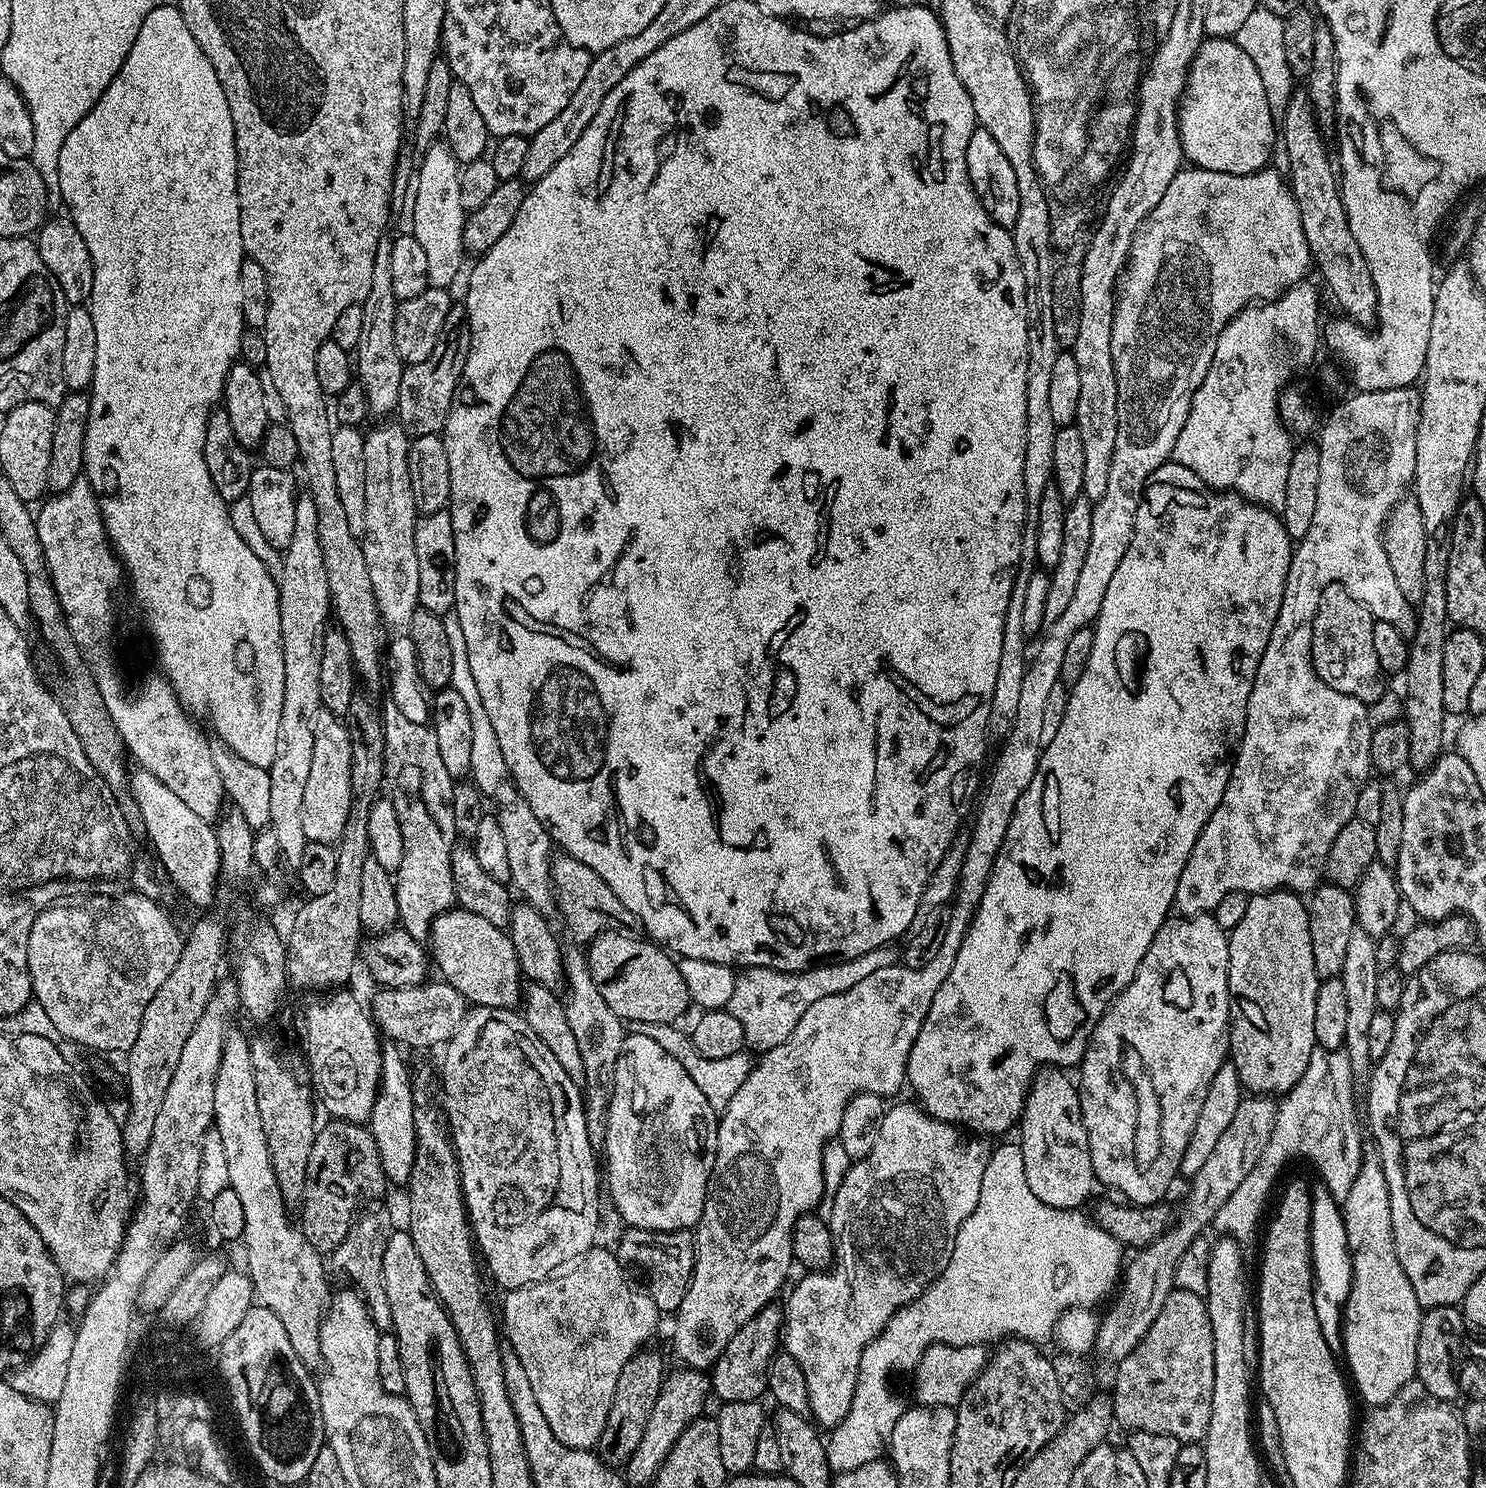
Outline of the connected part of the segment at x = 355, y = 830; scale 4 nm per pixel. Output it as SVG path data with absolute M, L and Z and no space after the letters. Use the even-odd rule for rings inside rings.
M358 694L352 702L350 702L350 710L346 717L348 725L348 737L350 738L350 782L352 783L352 805L349 808L349 814L346 818L345 828L341 832L336 848L336 861L338 862L338 870L334 870L334 883L326 889L326 894L318 894L317 896L308 896L305 904L297 910L292 916L292 925L288 928L288 936L286 932L286 951L288 953L288 974L293 985L297 984L300 988L324 988L320 990L340 990L345 987L344 984L352 976L356 964L358 968L358 953L362 943L362 929L360 927L360 919L358 918L358 905L360 896L362 895L362 866L366 866L366 862L370 858L370 849L368 846L368 815L372 813L372 805L376 803L382 792L384 784L384 721L382 719L381 709L376 708L376 704L370 697L364 696L368 694Z

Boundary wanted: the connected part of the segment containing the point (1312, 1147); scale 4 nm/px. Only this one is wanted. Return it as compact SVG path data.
M1317 1046L1311 1052L1310 1063L1302 1078L1281 1097L1277 1105L1274 1130L1262 1156L1213 1220L1213 1227L1221 1235L1247 1241L1260 1222L1280 1172L1297 1157L1311 1160L1332 1198L1343 1204L1358 1178L1365 1149L1360 1132L1362 1122L1361 1119L1359 1122L1356 1110L1354 1083L1356 1077L1345 1049L1328 1051Z

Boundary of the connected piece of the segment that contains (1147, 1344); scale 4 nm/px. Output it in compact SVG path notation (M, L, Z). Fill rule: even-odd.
M1177 1287L1166 1298L1166 1306L1162 1306L1162 1314L1158 1314L1158 1318L1154 1318L1154 1326L1150 1326L1150 1330L1146 1330L1146 1334L1138 1342L1138 1346L1134 1346L1134 1350L1130 1350L1130 1354L1126 1354L1126 1358L1119 1361L1115 1365L1116 1368L1116 1385L1110 1389L1112 1397L1112 1415L1115 1423L1120 1424L1127 1430L1132 1432L1149 1432L1150 1434L1166 1434L1173 1436L1174 1439L1181 1442L1200 1442L1208 1435L1208 1427L1210 1426L1210 1414L1212 1413L1212 1403L1214 1402L1214 1330L1210 1330L1210 1314L1208 1306L1203 1295L1200 1296L1196 1292L1191 1292L1188 1288Z

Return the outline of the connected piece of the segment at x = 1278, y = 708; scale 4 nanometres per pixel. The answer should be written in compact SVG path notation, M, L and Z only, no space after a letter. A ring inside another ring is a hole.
M1415 387L1395 388L1394 390L1378 390L1377 392L1357 391L1356 396L1349 400L1344 400L1328 416L1328 421L1319 429L1320 440L1320 465L1318 466L1318 507L1314 510L1314 519L1311 522L1310 530L1306 538L1295 545L1290 562L1290 570L1286 578L1284 587L1284 597L1282 606L1278 606L1278 618L1274 622L1274 630L1270 630L1270 642L1266 642L1266 650L1262 650L1262 662L1258 662L1258 674L1254 674L1254 686L1250 694L1250 702L1246 706L1246 726L1244 736L1234 753L1231 761L1232 773L1226 786L1226 794L1222 794L1222 802L1210 814L1204 829L1200 831L1198 842L1194 842L1194 850L1190 850L1190 858L1182 870L1182 878L1178 878L1178 890L1176 891L1175 911L1180 916L1202 916L1211 914L1222 902L1223 896L1231 892L1247 892L1255 894L1258 892L1275 892L1277 890L1287 890L1297 894L1308 894L1321 883L1324 876L1326 858L1330 854L1330 846L1334 846L1334 838L1338 838L1338 830L1346 826L1356 815L1358 806L1358 794L1362 794L1362 786L1370 783L1370 777L1374 769L1372 759L1367 754L1362 754L1362 744L1359 739L1354 738L1350 743L1344 744L1344 732L1340 732L1340 696L1336 696L1338 690L1330 690L1322 678L1310 666L1310 629L1322 590L1326 586L1337 582L1346 582L1350 594L1359 596L1364 605L1371 610L1373 617L1377 620L1388 620L1391 624L1396 624L1401 634L1411 638L1416 629L1416 608L1410 602L1406 602L1406 597L1402 590L1398 590L1398 582L1394 578L1394 570L1390 570L1390 558L1386 558L1384 549L1384 537L1382 529L1385 520L1392 513L1392 506L1400 500L1405 499L1412 483L1414 474L1414 458L1416 457L1416 435L1418 434L1418 418L1420 417L1420 392Z

